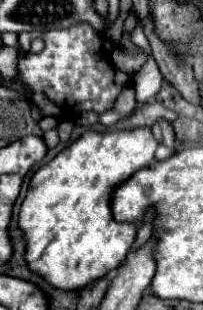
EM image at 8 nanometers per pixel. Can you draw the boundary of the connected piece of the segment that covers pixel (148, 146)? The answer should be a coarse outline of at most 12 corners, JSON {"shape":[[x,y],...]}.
{"shape":[[152,127],[84,131],[28,185],[28,267],[60,289],[116,269],[136,223],[112,193]]}

